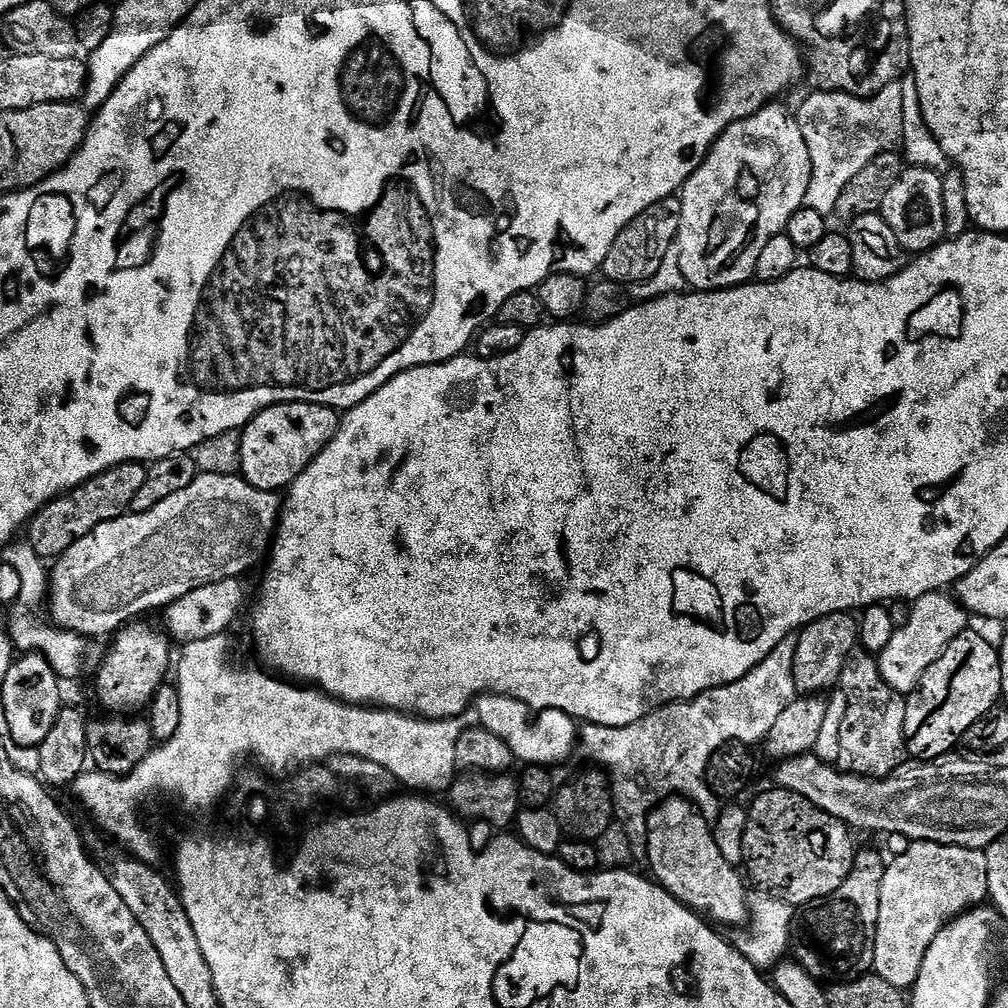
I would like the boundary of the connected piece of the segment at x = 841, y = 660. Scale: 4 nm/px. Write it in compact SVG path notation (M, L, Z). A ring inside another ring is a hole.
M850 612L826 614L805 624L798 632L798 650L794 650L794 686L800 694L824 694L835 689L846 661L857 651L860 625Z

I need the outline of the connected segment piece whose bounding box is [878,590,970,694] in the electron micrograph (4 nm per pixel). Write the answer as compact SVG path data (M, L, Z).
M941 590L919 597L911 605L910 622L906 626L895 629L886 648L878 653L880 673L890 686L894 686L894 690L905 694L912 693L918 686L922 674L938 662L939 656L962 634L964 629L969 627L969 613L964 611L955 595L948 593L947 596L946 593L947 591Z

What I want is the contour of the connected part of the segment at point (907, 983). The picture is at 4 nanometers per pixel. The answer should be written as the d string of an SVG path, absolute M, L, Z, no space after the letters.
M917 840L912 843L906 854L895 857L885 867L884 877L880 883L880 901L878 902L878 930L876 931L876 945L874 946L874 962L872 963L875 975L886 978L890 986L898 986L902 990L915 988L918 974L922 970L922 958L926 958L926 950L930 950L930 942L938 938L938 934L951 920L961 916L977 906L983 905L989 899L987 888L987 854L979 848L963 848L957 844L935 844L933 840Z

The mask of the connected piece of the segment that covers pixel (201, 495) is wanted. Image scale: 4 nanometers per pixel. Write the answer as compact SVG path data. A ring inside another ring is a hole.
M206 473L197 475L186 490L170 494L170 498L150 510L129 511L127 516L94 526L86 538L78 538L51 565L46 597L46 607L52 611L51 623L83 636L108 638L125 624L148 614L144 612L162 610L203 584L222 582L231 576L243 577L243 572L250 571L256 560L263 561L269 555L270 541L278 531L281 507L282 500L277 493L258 490L239 474Z

